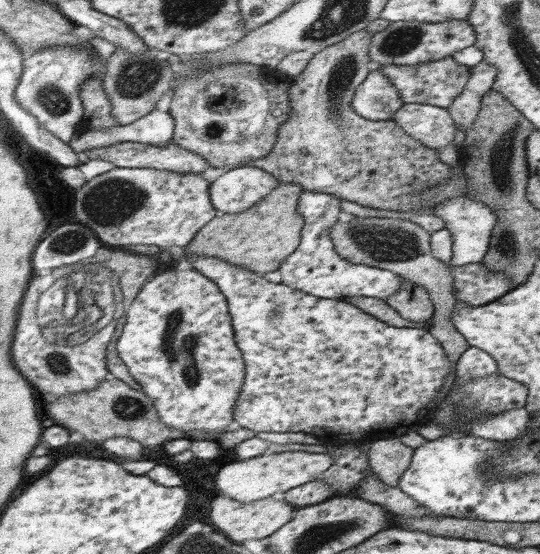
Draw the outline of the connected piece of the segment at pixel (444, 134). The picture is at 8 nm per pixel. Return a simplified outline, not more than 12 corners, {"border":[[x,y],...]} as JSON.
{"border":[[403,104],[392,120],[430,149],[459,128],[446,108]]}

